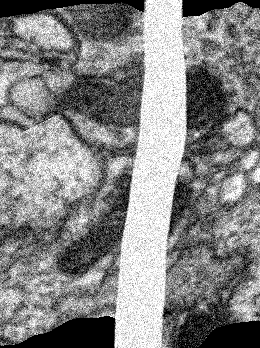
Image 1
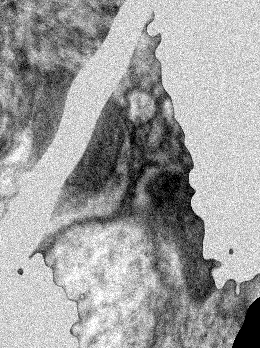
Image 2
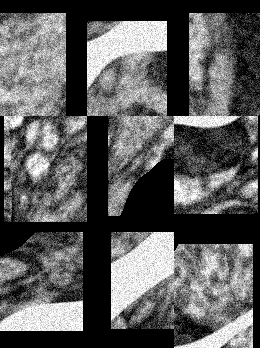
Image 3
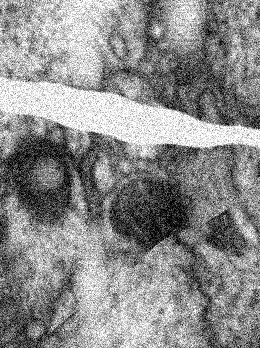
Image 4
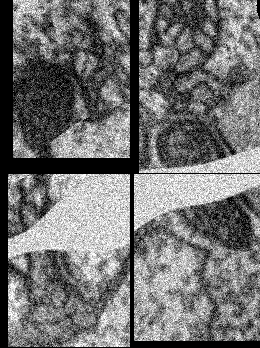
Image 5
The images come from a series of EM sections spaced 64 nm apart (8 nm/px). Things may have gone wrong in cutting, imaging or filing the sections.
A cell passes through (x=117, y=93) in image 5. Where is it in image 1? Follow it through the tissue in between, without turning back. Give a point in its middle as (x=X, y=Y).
(x=229, y=156)

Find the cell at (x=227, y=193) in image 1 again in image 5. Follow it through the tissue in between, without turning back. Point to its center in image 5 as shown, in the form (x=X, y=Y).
(x=154, y=101)

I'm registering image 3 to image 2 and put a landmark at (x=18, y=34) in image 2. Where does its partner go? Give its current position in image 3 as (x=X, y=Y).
(x=191, y=286)

